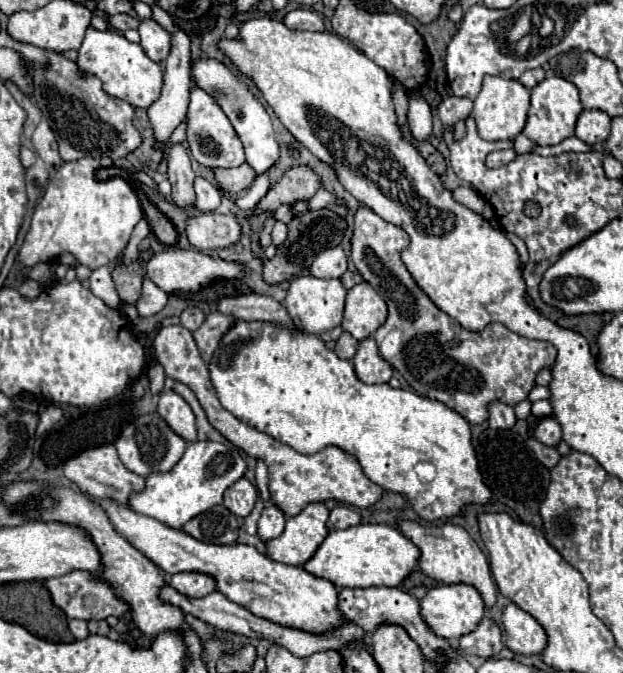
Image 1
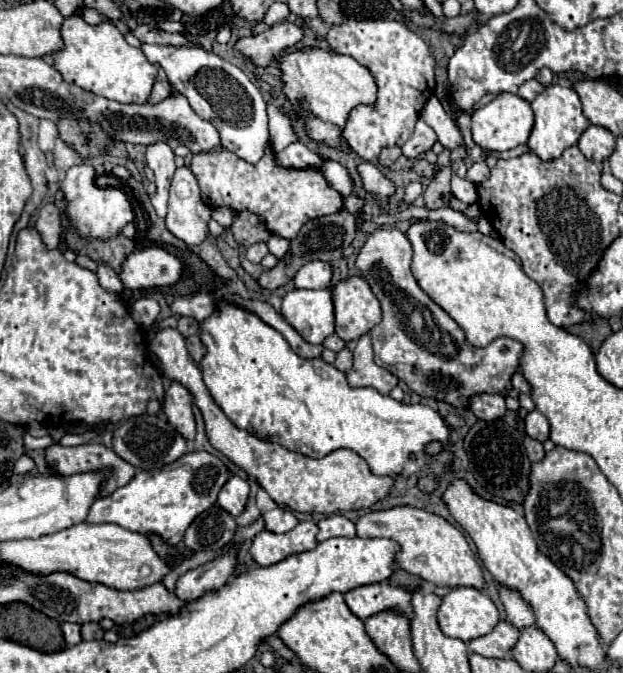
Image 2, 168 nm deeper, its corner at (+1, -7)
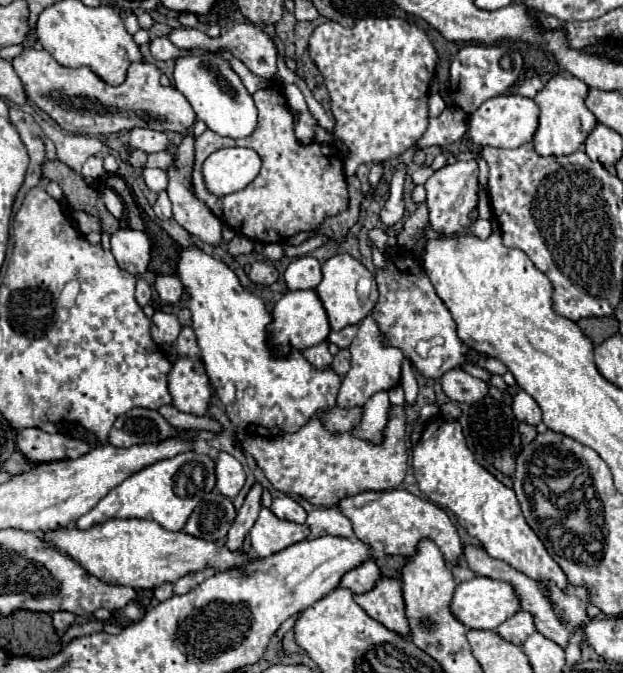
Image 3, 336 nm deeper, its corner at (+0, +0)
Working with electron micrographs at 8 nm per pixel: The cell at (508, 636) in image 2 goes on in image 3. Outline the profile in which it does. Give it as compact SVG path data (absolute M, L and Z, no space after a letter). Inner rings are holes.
M520 610L518 614L514 614L510 620L506 620L504 624L500 624L500 626L496 628L496 632L498 632L502 638L506 638L508 642L512 642L512 644L524 644L526 638L528 638L534 630L536 630L534 618L532 618L530 612L524 612L524 610Z

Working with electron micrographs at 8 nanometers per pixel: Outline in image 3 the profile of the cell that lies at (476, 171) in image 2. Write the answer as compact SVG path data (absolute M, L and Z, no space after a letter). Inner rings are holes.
M458 160L456 164L448 164L436 170L424 184L426 188L426 206L428 206L428 222L440 236L454 236L470 228L470 214L478 204L478 164L476 160Z

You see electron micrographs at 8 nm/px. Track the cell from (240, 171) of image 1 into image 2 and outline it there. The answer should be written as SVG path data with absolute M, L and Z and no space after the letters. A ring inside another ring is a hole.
M227 149L199 153L193 155L191 171L199 181L203 203L207 203L211 209L225 205L233 211L253 211L267 223L271 233L277 233L285 239L293 239L305 221L337 213L343 207L343 197L327 185L321 171L281 169L273 161L273 151L267 151L257 165L243 161Z

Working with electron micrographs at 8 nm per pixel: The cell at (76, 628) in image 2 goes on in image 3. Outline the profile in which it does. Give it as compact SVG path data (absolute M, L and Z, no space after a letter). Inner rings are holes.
M54 612L52 620L54 620L54 628L58 632L64 632L74 622L74 614L72 612Z

